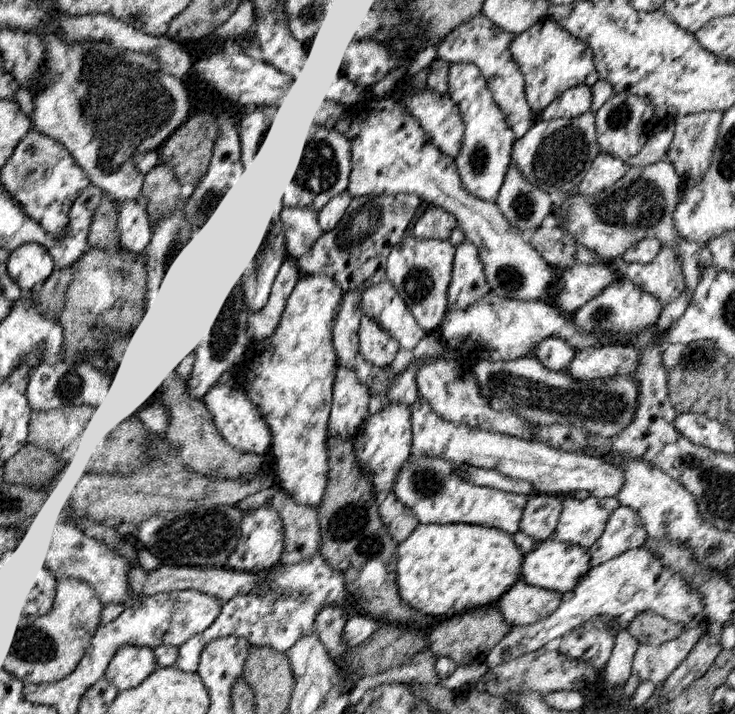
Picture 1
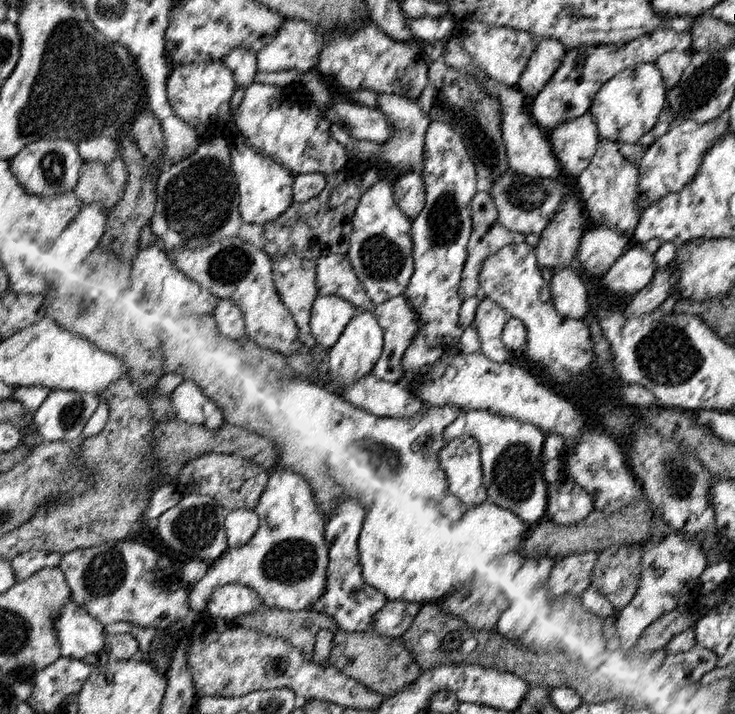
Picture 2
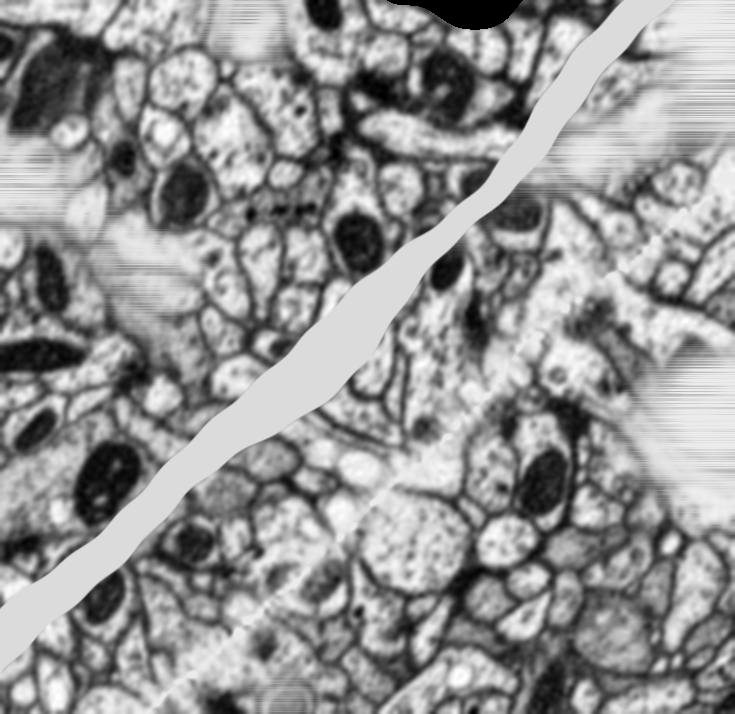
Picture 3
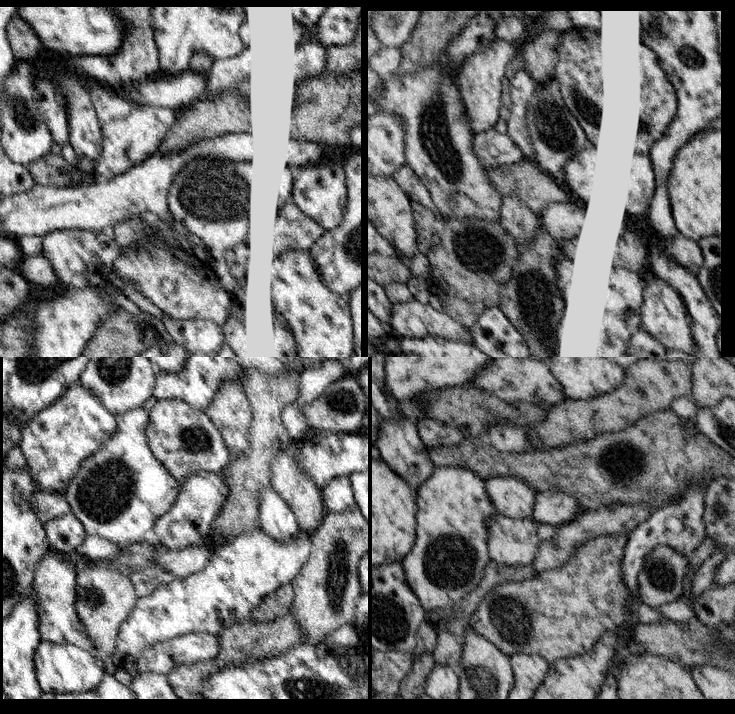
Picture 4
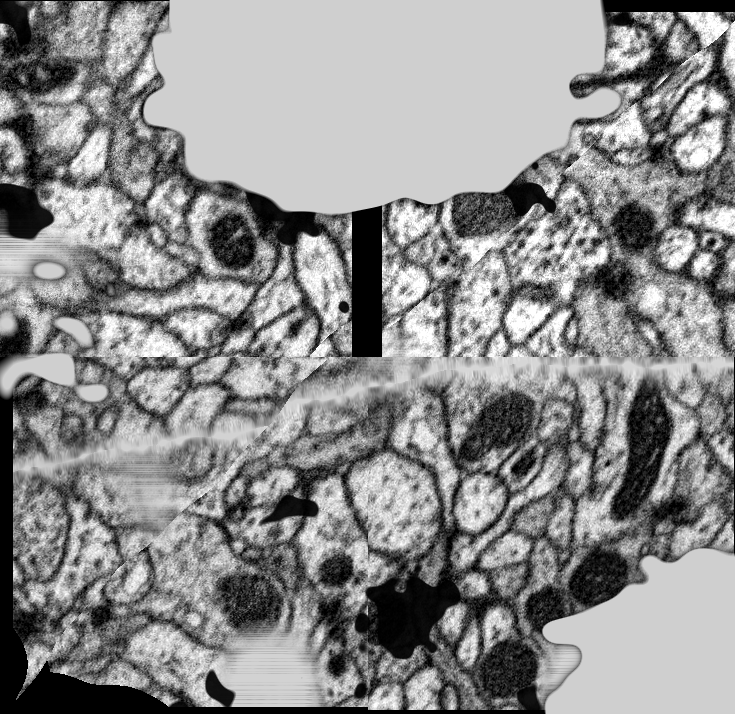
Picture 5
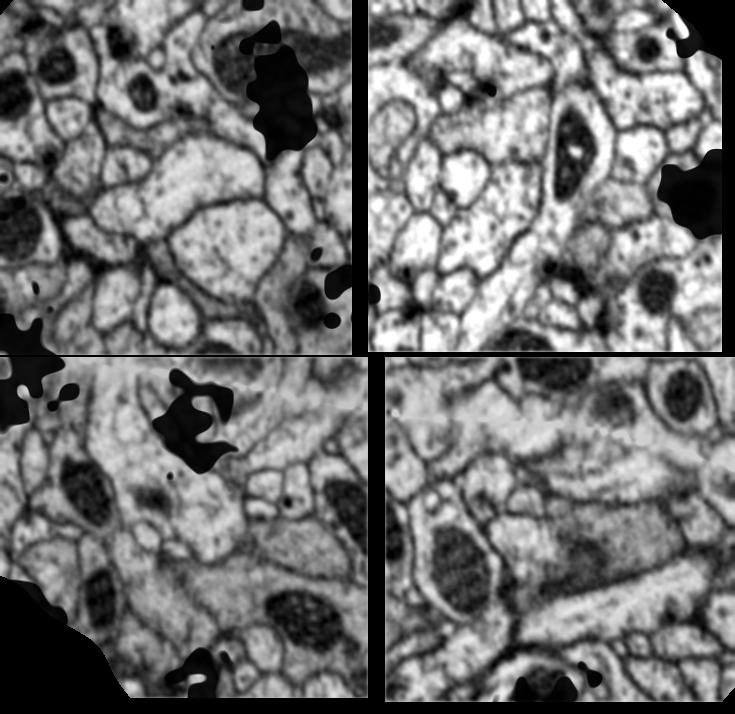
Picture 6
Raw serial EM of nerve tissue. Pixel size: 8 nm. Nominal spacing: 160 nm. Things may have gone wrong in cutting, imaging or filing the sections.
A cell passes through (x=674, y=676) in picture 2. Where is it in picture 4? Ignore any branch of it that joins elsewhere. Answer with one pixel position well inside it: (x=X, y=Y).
(x=373, y=296)

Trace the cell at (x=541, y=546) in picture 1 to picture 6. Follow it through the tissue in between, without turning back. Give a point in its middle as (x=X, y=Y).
(x=174, y=320)

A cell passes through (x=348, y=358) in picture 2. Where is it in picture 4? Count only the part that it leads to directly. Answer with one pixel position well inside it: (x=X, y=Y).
(x=15, y=639)

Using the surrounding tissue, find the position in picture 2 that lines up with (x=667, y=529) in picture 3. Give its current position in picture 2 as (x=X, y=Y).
(x=634, y=515)

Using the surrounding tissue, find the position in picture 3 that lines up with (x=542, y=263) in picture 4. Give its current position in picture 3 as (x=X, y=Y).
(x=544, y=617)

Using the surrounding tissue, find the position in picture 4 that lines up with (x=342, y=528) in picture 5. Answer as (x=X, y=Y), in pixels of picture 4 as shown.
(x=432, y=533)

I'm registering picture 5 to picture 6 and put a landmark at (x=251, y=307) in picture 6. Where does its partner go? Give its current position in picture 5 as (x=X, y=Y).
(x=411, y=440)

